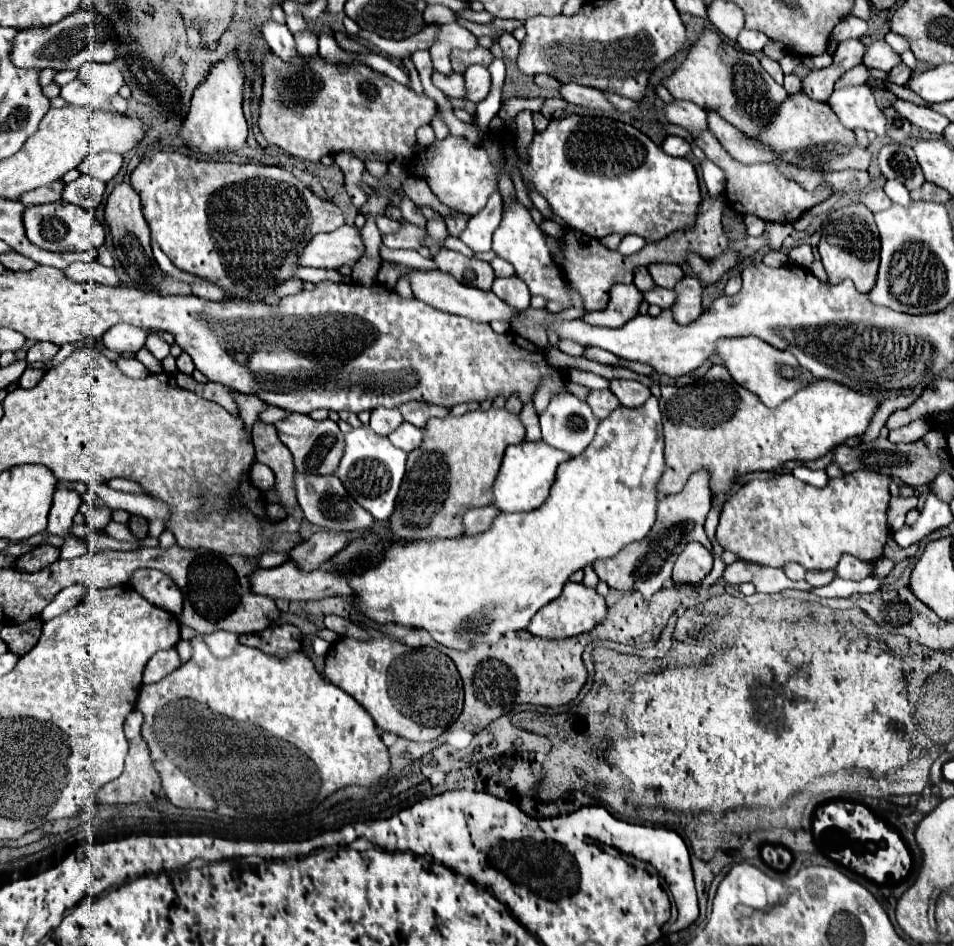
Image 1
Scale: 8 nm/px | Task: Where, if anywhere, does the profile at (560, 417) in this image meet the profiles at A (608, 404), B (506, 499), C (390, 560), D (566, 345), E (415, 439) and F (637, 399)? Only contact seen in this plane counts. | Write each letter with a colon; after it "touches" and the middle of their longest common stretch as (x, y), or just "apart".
A: touches (591, 410)
B: touches (556, 448)
C: touches (589, 443)
D: apart
E: apart
F: apart

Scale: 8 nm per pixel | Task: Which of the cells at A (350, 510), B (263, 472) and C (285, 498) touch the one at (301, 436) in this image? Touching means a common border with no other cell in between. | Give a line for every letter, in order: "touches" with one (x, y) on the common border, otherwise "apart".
A: touches (314, 473)
B: apart
C: touches (285, 446)

